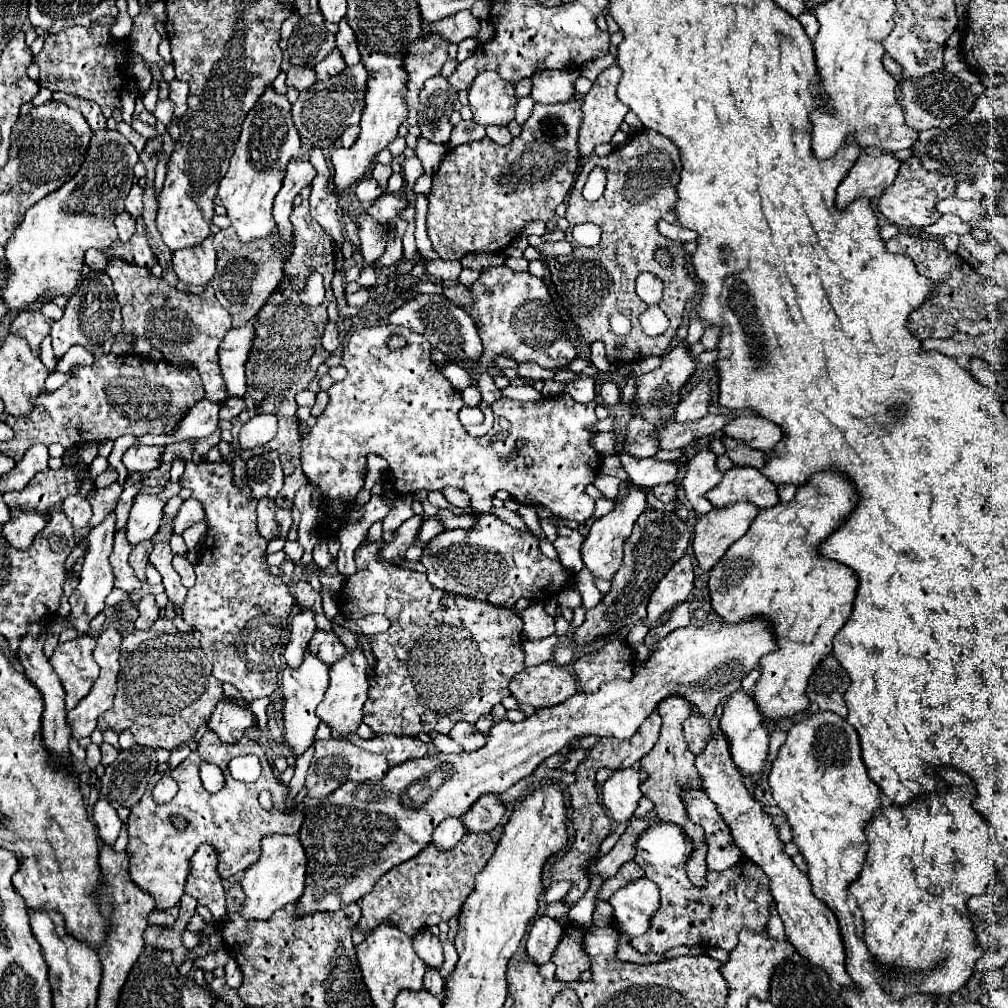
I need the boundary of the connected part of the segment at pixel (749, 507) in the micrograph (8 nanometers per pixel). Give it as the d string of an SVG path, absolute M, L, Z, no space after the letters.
M735 502L723 508L713 508L697 520L693 552L705 572L709 572L723 552L749 530L757 512L759 508L751 502Z

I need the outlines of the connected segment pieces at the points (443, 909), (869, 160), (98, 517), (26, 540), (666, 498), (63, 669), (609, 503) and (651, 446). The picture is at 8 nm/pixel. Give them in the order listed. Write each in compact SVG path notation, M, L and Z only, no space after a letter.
M465 834L457 842L455 850L449 852L441 852L435 850L435 846L427 846L427 850L419 854L419 858L413 858L411 862L405 862L403 866L397 866L395 870L379 878L373 890L363 896L363 900L359 900L363 914L355 928L369 936L379 924L389 922L391 926L413 938L423 928L447 922L449 918L461 912L463 902L475 886L477 872L485 868L487 860L495 852L495 846L497 844L491 840L489 834Z
M865 148L863 156L849 170L847 178L837 188L837 208L845 208L855 198L879 198L887 190L899 172L901 162L893 152L883 152L881 148Z
M115 482L115 484L107 486L107 488L95 488L87 496L89 504L93 506L93 516L91 516L89 528L95 528L97 524L101 524L105 520L105 514L109 514L117 506L121 490L123 490L123 486L119 482Z
M13 508L11 514L13 520L7 526L3 526L3 536L17 550L27 550L35 534L47 526L47 514L35 510L23 510L23 508Z
M663 484L663 486L655 486L653 488L653 494L657 500L661 502L671 502L677 494L677 486L675 484Z
M85 634L79 636L71 642L59 644L49 658L55 674L59 676L67 696L65 696L65 708L73 710L79 700L83 700L95 678L99 676L99 666L93 660L93 648L95 648L95 638Z
M605 497L597 499L595 501L595 510L592 515L592 518L598 519L601 516L604 516L613 509L613 506L614 506L613 500L607 499Z
M633 418L627 424L625 440L619 448L619 454L629 454L633 458L651 458L651 456L655 456L657 454L655 430L657 430L657 426L651 426L649 422L643 422L643 418Z

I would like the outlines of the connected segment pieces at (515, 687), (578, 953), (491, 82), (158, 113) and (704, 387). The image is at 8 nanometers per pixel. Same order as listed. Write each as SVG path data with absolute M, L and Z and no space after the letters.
M555 662L525 668L509 684L511 696L519 704L531 704L533 708L549 708L565 702L577 692L577 682L571 672Z
M575 926L565 928L565 934L553 954L553 962L557 966L555 976L565 984L579 980L579 974L591 966L587 954L583 954L583 936L585 932Z
M495 72L479 74L469 88L473 122L481 126L507 126L515 116L515 86L503 82Z
M167 98L167 100L159 100L157 102L157 110L155 110L155 118L161 120L163 124L169 124L171 118L173 118L173 102Z
M699 382L689 396L683 398L683 402L679 404L679 410L675 414L677 422L695 422L701 420L703 416L707 416L707 406L709 406L709 384L707 382Z

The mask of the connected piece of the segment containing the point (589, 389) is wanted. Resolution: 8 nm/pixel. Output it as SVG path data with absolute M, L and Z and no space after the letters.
M577 378L573 382L567 382L563 392L567 396L571 396L573 400L587 404L595 398L595 380L593 378Z

